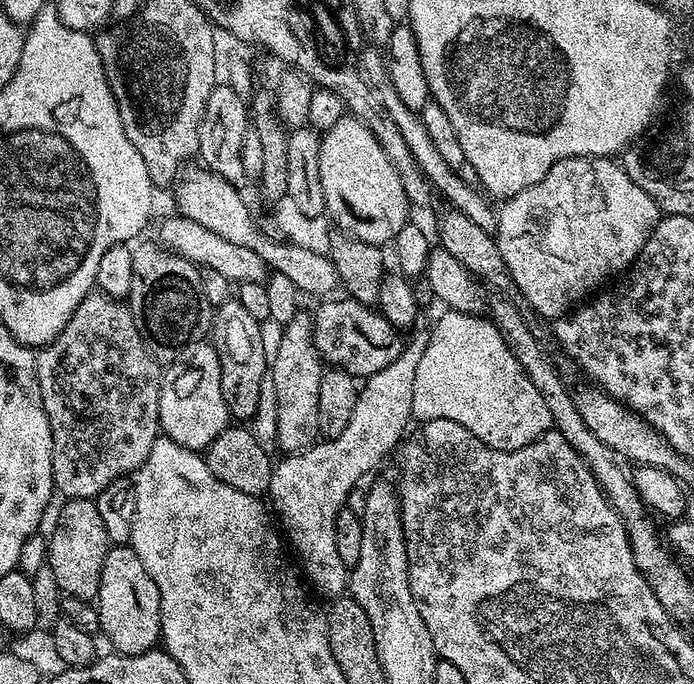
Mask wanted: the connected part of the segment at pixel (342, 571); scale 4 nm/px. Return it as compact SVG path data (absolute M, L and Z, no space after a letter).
M420 322L409 334L402 354L385 370L365 379L357 393L350 423L340 436L319 441L300 453L287 455L272 469L268 487L271 507L274 512L276 510L277 519L281 520L279 523L287 541L289 538L299 552L311 584L327 598L341 597L347 591L350 575L349 567L342 562L338 551L338 514L347 505L348 496L362 476L378 467L396 444L401 443L400 438L414 414L414 375L429 345L431 327Z

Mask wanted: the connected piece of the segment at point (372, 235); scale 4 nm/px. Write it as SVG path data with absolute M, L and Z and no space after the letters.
M346 114L338 122L338 126L331 128L329 132L323 133L320 142L320 154L318 156L318 172L322 178L322 194L326 194L326 206L328 207L327 215L333 216L336 219L335 227L343 230L349 236L356 236L362 242L367 244L374 244L377 246L384 246L384 243L391 241L398 234L398 230L402 230L402 226L409 223L410 216L410 205L406 198L406 190L402 190L402 178L398 178L398 170L394 170L394 166L390 162L390 158L386 156L386 150L380 144L380 140L374 136L372 129L364 124L363 121L356 118L352 114Z

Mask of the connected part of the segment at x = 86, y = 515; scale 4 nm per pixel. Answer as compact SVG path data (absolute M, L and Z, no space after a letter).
M68 498L63 503L64 509L56 520L56 529L48 536L46 564L52 568L61 593L92 600L100 588L102 566L106 562L106 554L110 547L106 526L102 526L102 518L98 515L95 499Z

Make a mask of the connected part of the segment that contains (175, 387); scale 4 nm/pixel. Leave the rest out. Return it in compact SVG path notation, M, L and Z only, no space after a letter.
M201 346L191 353L183 362L177 362L163 373L160 382L160 431L167 439L178 442L178 446L193 450L207 450L230 424L228 400L220 385L220 352L217 349Z

